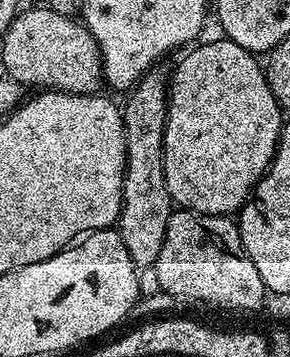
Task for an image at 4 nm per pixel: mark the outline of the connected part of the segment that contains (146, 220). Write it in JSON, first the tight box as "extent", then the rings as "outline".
{"extent":[116,70,175,270],"outline":[[[150,70],[146,72],[145,76],[135,87],[128,89],[127,95],[129,96],[123,103],[123,119],[125,122],[125,177],[123,178],[123,186],[121,187],[121,216],[116,222],[116,227],[121,233],[123,238],[123,246],[127,246],[127,254],[131,254],[131,262],[139,270],[143,268],[154,267],[159,258],[159,250],[163,250],[163,234],[167,234],[167,222],[169,216],[175,210],[175,205],[171,197],[169,197],[169,191],[167,190],[167,178],[165,177],[165,127],[167,126],[167,110],[169,109],[169,81],[170,77],[165,76],[158,70]]]}

